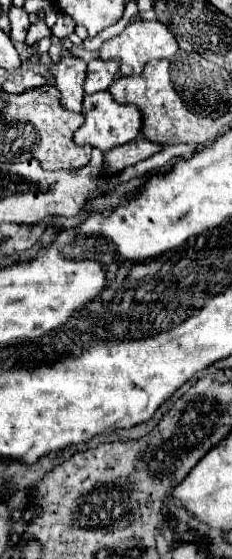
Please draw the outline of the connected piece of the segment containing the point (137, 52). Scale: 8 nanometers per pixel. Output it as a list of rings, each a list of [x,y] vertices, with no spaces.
[[[134,21],[130,23],[120,35],[104,41],[100,49],[100,59],[116,59],[120,61],[120,75],[134,75],[142,71],[142,65],[146,65],[152,59],[168,59],[178,51],[178,43],[174,35],[160,23],[160,21]]]

